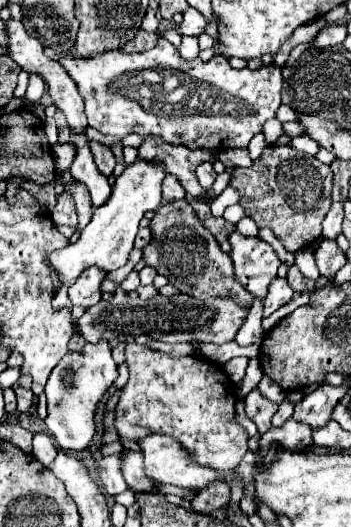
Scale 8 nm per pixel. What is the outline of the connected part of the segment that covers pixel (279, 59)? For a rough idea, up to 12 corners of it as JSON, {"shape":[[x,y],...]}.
{"shape":[[323,17],[298,27],[274,55],[284,67],[291,50],[314,38],[327,25]]}

